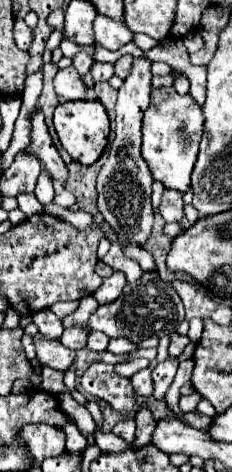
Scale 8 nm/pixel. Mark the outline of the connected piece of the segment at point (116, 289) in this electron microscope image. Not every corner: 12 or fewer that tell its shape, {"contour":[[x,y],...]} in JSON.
{"contour":[[115,271],[93,293],[99,305],[111,303],[127,285],[125,273]]}

